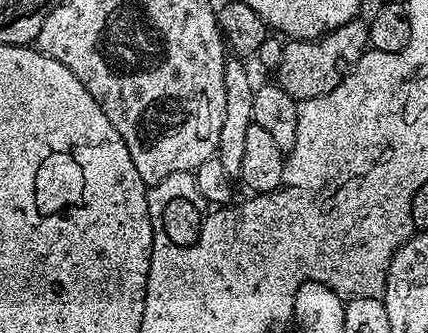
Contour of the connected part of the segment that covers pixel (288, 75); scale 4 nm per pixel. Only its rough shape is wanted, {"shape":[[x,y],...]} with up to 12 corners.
{"shape":[[355,18],[317,40],[285,41],[276,83],[320,98],[368,50]]}

